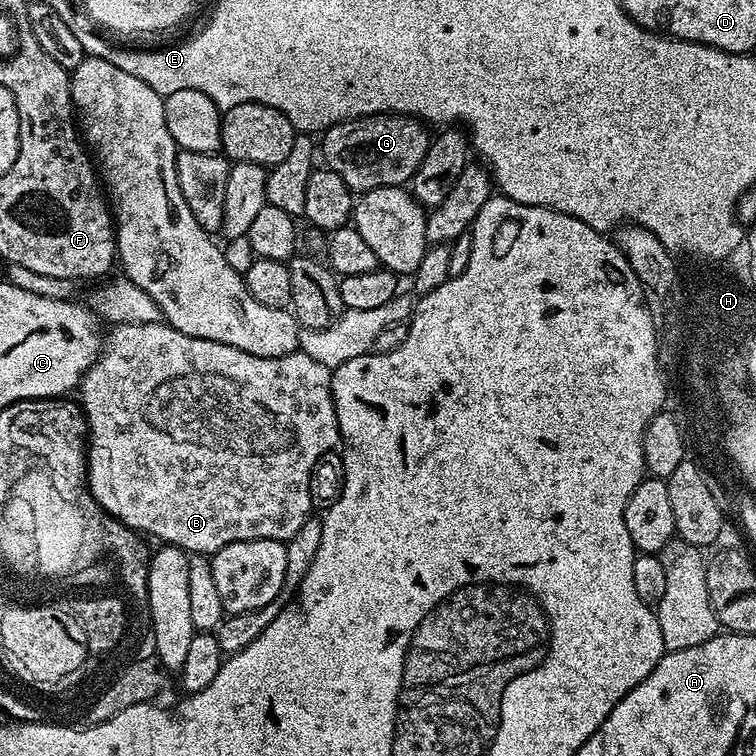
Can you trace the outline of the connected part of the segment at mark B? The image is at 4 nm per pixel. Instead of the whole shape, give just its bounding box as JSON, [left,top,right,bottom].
[78,322,341,554]

